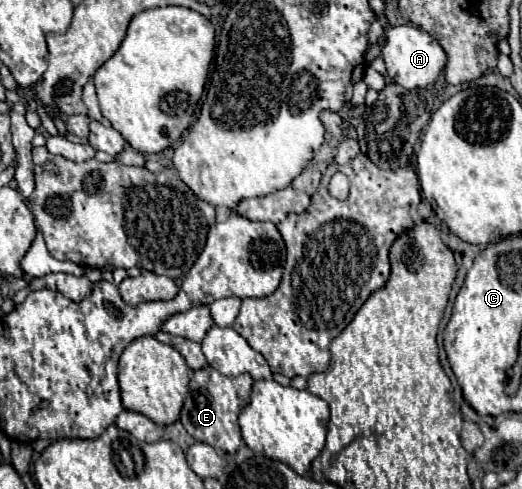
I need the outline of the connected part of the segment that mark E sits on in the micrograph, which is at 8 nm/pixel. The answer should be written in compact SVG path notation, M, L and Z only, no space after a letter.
M210 366L196 370L190 378L190 394L184 402L180 422L188 430L188 434L194 436L198 442L206 442L216 450L234 454L238 450L238 446L242 444L238 414L248 404L250 390L252 390L250 374L240 374L236 378L228 378Z

